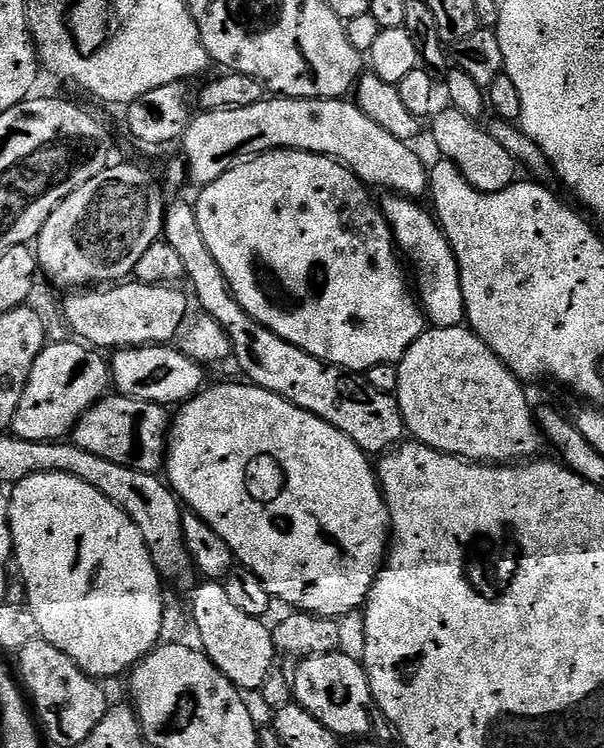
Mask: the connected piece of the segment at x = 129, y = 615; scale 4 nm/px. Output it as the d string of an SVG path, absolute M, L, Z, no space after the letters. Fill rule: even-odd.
M47 472L46 474L34 474L22 482L18 482L11 489L8 501L8 521L12 531L12 554L14 568L20 571L19 579L25 586L27 596L26 607L34 614L34 622L38 622L40 631L39 639L50 642L50 646L58 646L60 656L69 656L75 667L81 668L88 676L93 678L105 678L104 676L120 676L136 667L145 656L152 653L153 648L161 643L160 635L164 632L164 592L160 589L162 577L154 566L150 550L138 534L138 526L130 522L130 518L110 498L106 498L94 486L90 486L85 480L78 479L65 472Z

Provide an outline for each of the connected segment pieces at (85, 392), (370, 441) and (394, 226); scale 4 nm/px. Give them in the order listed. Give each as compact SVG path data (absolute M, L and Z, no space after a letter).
M71 339L61 344L49 343L38 354L34 366L30 370L30 378L26 382L26 390L22 394L22 402L18 402L18 410L12 419L11 435L30 442L60 442L71 433L88 408L93 408L99 400L104 399L110 388L110 364L104 360L99 351Z
M176 200L167 205L162 238L182 261L187 283L192 283L191 295L194 300L196 295L196 300L200 303L199 311L214 318L214 322L218 322L218 326L226 330L226 338L230 338L232 347L231 359L236 360L237 366L248 375L245 377L251 383L286 398L294 406L342 430L346 438L350 438L366 453L383 454L405 439L404 419L395 395L374 390L374 386L370 386L363 375L333 364L325 364L324 361L306 354L298 346L266 330L258 321L250 318L246 310L242 310L228 288L218 262L214 262L214 254L210 254L198 230L196 210L189 201L187 204L184 200Z
M399 194L385 195L382 211L384 221L392 230L393 241L402 253L403 259L412 263L416 271L414 288L418 293L418 303L433 328L458 328L465 323L464 299L458 274L458 262L444 231L440 229L435 215L427 208L419 208L417 201Z

